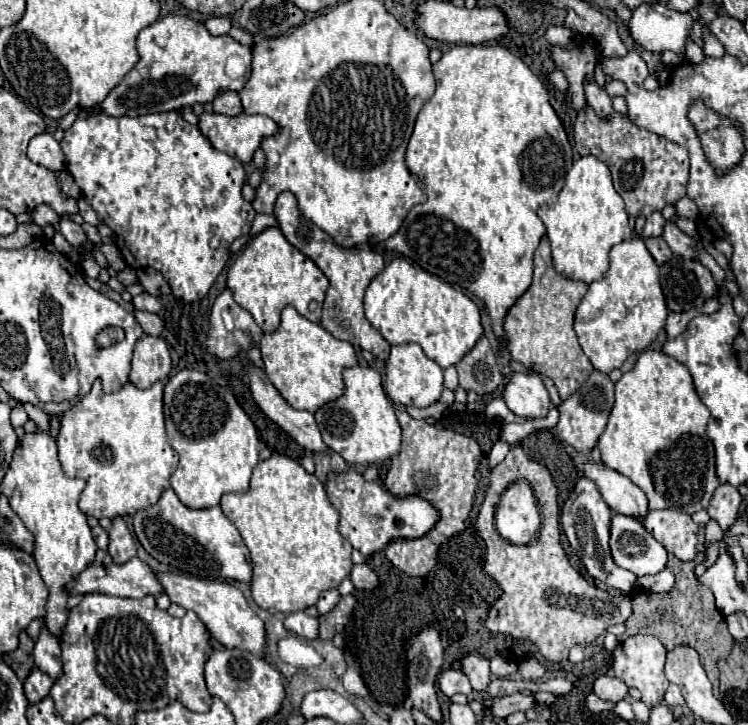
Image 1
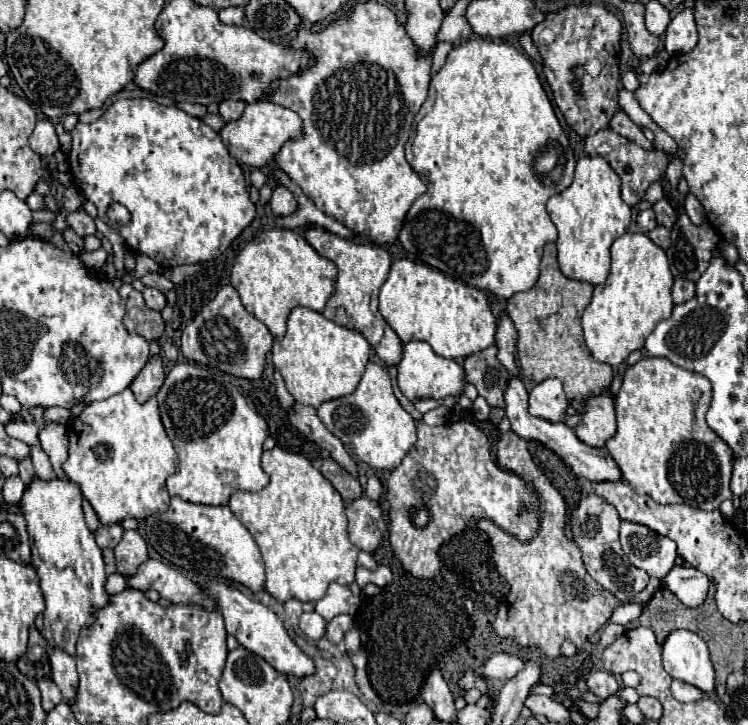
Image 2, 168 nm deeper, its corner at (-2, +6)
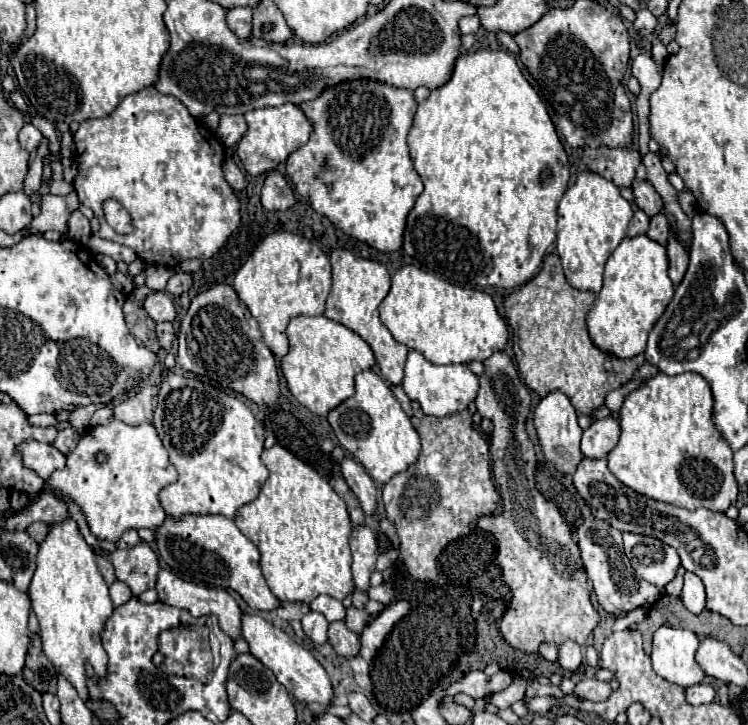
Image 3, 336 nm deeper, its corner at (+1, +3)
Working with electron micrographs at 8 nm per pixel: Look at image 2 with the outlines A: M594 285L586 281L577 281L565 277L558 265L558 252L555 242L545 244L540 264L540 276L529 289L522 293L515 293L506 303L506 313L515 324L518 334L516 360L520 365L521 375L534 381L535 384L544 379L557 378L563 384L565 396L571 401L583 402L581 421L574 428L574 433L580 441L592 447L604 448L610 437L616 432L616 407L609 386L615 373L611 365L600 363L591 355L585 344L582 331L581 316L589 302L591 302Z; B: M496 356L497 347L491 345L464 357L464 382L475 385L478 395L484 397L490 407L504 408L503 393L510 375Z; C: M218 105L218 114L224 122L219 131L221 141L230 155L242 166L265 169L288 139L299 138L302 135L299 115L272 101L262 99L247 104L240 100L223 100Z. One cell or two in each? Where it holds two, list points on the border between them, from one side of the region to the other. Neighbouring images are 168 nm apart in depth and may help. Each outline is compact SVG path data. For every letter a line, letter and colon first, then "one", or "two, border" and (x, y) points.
A: two, border (607, 390), (604, 389), (596, 394), (591, 394), (583, 402)
B: one
C: two, border (248, 104), (236, 119), (228, 120), (224, 123)

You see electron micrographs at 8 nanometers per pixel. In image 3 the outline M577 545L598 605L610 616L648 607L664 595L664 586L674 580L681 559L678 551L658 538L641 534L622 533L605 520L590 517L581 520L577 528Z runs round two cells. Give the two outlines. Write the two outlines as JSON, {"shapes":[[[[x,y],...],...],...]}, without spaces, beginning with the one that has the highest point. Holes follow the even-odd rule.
{"shapes":[[[[590,517],[581,520],[581,525],[576,531],[578,537],[576,541],[587,581],[593,588],[598,605],[610,616],[615,617],[618,613],[628,613],[635,608],[648,607],[664,595],[665,588],[658,588],[637,577],[630,560],[624,554],[623,533],[620,530],[616,530],[605,520]]],[[[623,533],[623,547],[637,577],[658,588],[664,588],[674,580],[681,559],[672,546],[652,536]]]]}

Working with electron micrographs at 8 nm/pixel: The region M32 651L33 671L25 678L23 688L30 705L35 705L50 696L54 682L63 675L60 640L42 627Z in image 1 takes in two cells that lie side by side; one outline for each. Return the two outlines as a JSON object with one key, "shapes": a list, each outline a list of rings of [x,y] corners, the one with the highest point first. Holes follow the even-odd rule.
{"shapes":[[[[45,626],[42,628],[39,638],[36,639],[32,658],[34,658],[34,666],[55,682],[63,675],[60,640],[51,635]]],[[[34,666],[33,671],[25,678],[23,688],[30,705],[35,705],[50,696],[54,681],[46,673]]]]}

